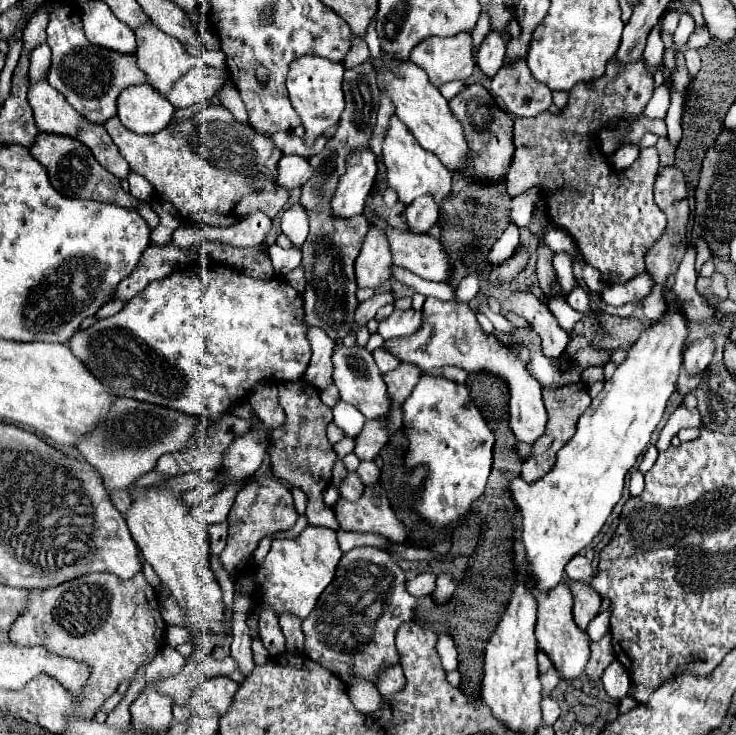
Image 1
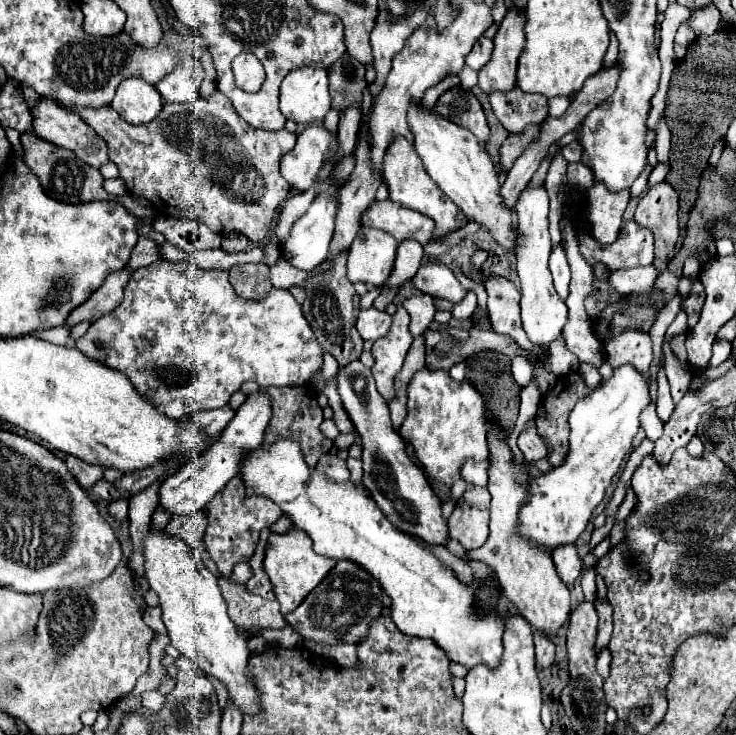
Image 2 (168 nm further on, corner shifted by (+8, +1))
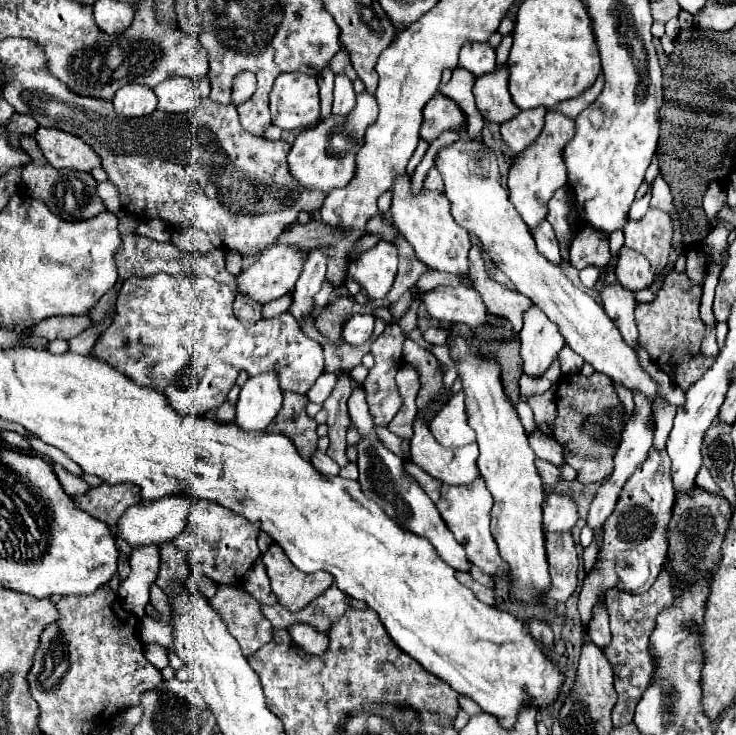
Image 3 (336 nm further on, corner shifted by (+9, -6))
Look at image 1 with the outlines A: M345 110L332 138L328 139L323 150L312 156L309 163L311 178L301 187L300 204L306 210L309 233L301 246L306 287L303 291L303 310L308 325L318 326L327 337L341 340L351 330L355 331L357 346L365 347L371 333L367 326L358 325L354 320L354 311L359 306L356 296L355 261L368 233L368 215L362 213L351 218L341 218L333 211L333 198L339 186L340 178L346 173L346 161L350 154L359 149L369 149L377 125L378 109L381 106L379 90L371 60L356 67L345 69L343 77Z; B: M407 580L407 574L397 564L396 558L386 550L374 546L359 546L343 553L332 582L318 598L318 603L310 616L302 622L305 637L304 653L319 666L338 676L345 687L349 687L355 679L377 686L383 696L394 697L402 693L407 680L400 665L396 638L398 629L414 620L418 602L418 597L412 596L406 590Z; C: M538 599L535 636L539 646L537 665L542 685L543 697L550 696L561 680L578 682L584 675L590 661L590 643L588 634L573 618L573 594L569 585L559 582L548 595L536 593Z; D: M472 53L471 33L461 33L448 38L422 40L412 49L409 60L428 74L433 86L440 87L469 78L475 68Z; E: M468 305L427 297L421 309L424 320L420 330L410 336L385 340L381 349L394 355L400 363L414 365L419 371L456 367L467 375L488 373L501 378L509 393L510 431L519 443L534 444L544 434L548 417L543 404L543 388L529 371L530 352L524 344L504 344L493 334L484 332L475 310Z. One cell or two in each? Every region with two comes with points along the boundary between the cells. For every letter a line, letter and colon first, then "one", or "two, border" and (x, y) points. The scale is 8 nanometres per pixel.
A: one
B: two, border (399, 664), (389, 667), (380, 676), (376, 682), (377, 685)
C: two, border (539, 651), (546, 654), (562, 679)
D: one
E: one

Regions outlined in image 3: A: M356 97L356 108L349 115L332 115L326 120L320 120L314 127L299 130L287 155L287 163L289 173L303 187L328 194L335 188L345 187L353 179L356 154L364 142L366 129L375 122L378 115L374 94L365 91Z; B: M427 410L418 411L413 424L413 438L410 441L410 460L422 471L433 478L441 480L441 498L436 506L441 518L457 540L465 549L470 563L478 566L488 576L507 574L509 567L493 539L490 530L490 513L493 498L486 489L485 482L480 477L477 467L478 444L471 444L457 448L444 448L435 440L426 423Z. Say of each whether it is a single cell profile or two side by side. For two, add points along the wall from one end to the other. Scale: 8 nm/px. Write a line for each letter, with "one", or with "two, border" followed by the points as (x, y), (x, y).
A: one
B: two, border (479, 477), (463, 485), (443, 485)

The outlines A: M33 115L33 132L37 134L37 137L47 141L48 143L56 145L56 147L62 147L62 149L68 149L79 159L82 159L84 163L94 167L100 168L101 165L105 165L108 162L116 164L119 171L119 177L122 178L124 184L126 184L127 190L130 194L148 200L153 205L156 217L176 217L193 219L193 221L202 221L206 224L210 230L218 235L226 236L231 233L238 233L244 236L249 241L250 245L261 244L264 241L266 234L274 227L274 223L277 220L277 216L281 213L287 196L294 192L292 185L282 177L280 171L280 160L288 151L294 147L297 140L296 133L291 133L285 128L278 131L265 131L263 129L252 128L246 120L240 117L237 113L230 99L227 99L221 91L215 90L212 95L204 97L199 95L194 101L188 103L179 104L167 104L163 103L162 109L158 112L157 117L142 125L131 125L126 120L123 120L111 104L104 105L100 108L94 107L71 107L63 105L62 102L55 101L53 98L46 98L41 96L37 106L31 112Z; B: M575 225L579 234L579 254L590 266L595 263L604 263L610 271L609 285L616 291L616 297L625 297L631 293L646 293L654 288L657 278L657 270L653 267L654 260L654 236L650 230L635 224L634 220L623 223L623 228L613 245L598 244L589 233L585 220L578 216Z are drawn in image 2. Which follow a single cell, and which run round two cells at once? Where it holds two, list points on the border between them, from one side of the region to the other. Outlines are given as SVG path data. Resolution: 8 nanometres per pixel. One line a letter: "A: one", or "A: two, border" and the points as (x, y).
A: two, border (57, 101), (58, 104), (79, 116), (105, 142), (109, 161)
B: two, border (652, 265), (632, 266), (610, 272)

